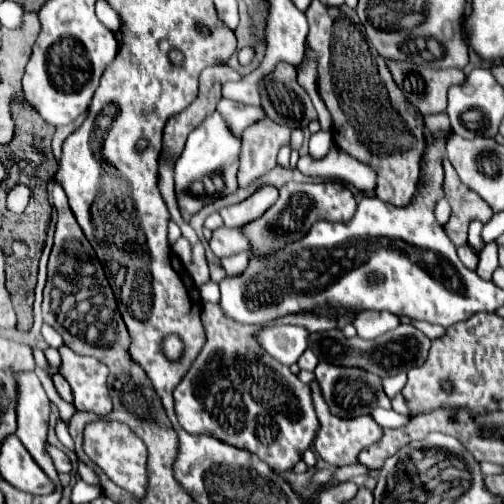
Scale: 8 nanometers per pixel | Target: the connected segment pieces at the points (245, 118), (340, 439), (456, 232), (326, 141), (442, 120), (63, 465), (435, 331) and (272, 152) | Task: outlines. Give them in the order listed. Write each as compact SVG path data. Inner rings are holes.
M220 100L216 112L226 120L226 124L230 124L230 130L234 130L236 136L240 136L246 126L264 116L264 110L260 106L242 106L232 100Z
M312 380L310 384L312 388L312 400L314 400L314 410L316 410L316 416L318 416L318 432L316 432L316 438L314 438L314 448L316 452L332 466L346 466L346 464L354 464L358 462L358 454L368 448L370 444L378 442L382 438L382 426L370 416L370 414L362 414L362 416L356 416L354 420L342 420L340 416L334 416L330 412L330 408L326 408L326 400L322 396L322 390L318 388L318 380Z
M444 160L444 172L446 172L444 192L446 192L446 200L452 206L452 216L450 216L448 224L444 226L444 232L458 248L458 246L466 244L468 224L476 218L482 222L488 222L494 212L474 190L460 184L458 174L454 172L454 166L450 164L450 160Z
M320 130L312 134L309 139L309 154L312 154L314 158L323 158L330 149L330 146L332 146L333 141L331 131Z
M446 114L426 116L424 122L426 122L426 126L428 126L432 132L446 132L446 138L450 136L450 120L448 120Z
M46 444L46 450L48 450L48 456L51 457L58 472L70 472L70 468L72 468L70 460L60 448L54 447L52 444Z
M414 320L412 322L418 330L422 330L430 340L436 340L436 338L440 338L442 334L445 334L445 328L442 326L436 326L436 324L428 324L428 322L420 322L420 320Z
M258 120L242 134L242 152L238 168L238 184L246 186L276 166L282 144L290 144L290 128L266 120Z

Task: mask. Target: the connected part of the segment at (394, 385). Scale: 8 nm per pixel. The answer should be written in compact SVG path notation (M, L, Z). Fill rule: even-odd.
M398 374L398 376L392 376L392 378L384 378L382 384L384 384L386 394L388 394L390 398L394 398L394 396L404 388L404 384L406 384L406 374Z

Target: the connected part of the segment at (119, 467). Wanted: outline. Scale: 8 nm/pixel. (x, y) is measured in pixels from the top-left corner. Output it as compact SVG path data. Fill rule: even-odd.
M98 420L98 422L86 425L83 432L83 449L88 458L108 474L108 478L112 482L116 482L120 488L136 494L136 498L145 496L147 486L146 446L126 424Z

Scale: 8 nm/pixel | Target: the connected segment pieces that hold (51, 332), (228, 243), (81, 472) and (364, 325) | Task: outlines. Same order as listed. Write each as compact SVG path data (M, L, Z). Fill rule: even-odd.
M48 324L42 326L42 338L44 338L46 344L52 346L52 348L60 348L60 346L64 344L64 342L62 342L62 336L60 336L52 326L48 326Z
M218 228L212 232L212 240L210 240L210 248L218 258L226 258L226 256L234 256L242 250L246 250L248 240L242 236L240 230L234 228Z
M78 461L78 475L82 480L84 480L88 484L92 484L95 486L100 486L99 478L96 476L94 471L86 466L82 461Z
M364 312L354 320L354 326L360 338L374 340L384 332L400 326L400 316L394 316L392 312Z

